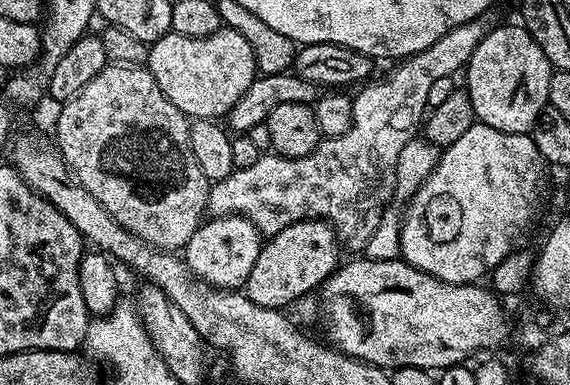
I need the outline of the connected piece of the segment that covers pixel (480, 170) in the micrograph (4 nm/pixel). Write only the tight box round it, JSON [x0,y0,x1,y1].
[400,123,546,285]

